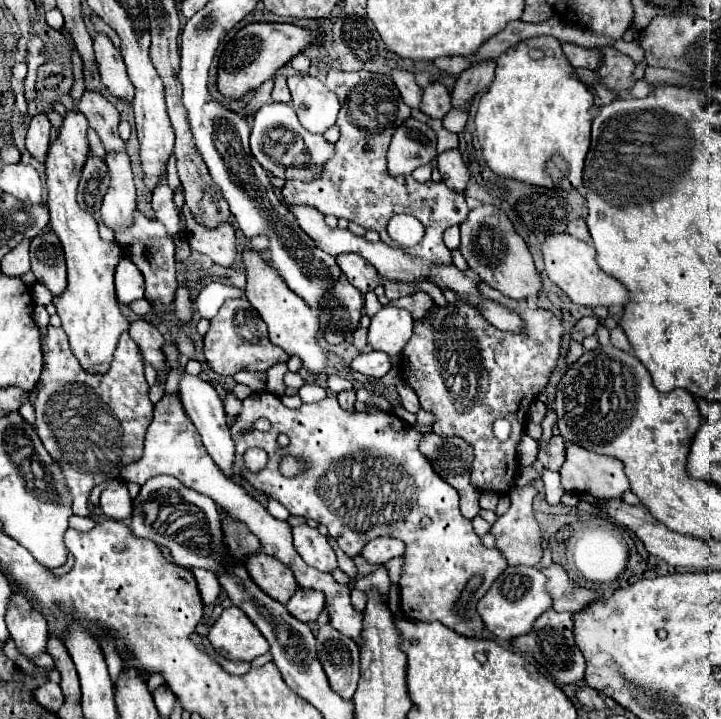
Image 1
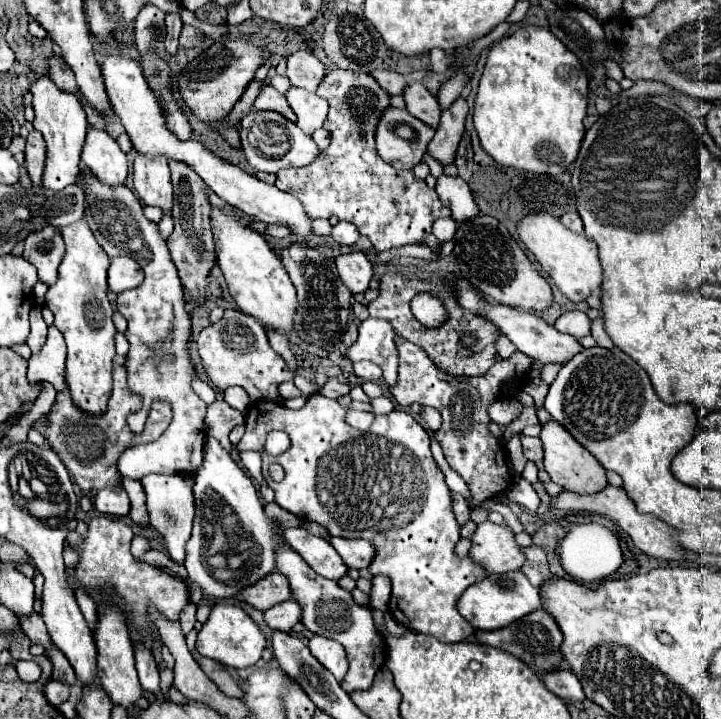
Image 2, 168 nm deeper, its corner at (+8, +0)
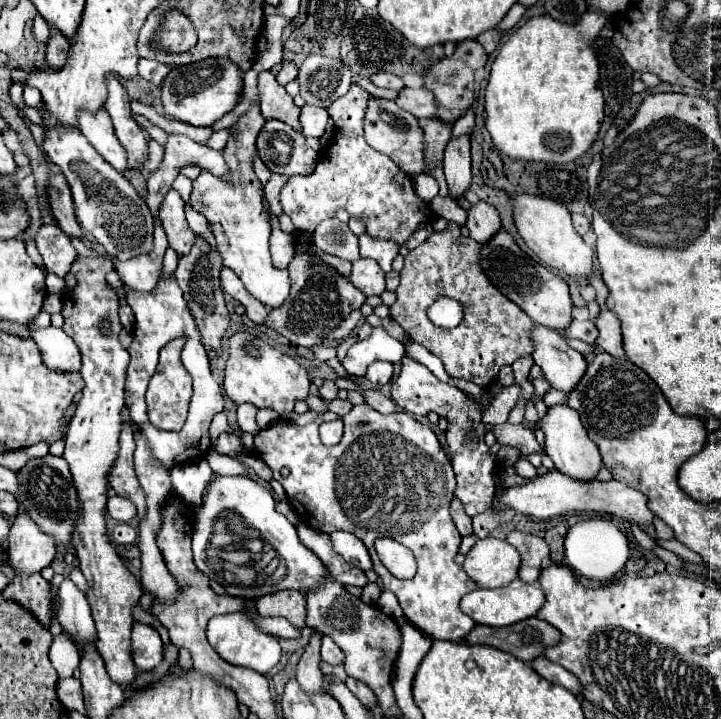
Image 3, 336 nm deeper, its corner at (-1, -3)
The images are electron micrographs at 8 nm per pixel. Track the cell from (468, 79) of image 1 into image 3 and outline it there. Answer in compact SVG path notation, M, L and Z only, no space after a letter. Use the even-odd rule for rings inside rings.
M469 135L451 137L443 153L443 169L449 185L449 197L461 197L471 185L471 157Z

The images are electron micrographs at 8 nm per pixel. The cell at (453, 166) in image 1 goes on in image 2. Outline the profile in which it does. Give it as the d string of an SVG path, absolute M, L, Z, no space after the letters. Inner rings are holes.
M440 176L436 184L436 192L446 208L452 210L452 218L458 222L466 222L474 216L480 214L472 192L468 184L462 178L452 178L452 176Z

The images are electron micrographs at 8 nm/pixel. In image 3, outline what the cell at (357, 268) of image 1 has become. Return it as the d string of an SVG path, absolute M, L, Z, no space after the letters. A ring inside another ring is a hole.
M373 259L353 261L349 281L365 295L381 295L385 291L385 273Z

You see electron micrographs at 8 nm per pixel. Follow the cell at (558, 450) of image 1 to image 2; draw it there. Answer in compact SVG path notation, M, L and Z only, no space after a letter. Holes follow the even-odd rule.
M522 436L520 442L522 442L524 456L526 456L528 460L532 460L532 462L542 460L542 442L540 442L540 438L528 438L528 436Z

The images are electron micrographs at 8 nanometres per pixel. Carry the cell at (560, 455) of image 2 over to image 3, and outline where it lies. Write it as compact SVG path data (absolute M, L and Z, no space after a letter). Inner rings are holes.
M567 405L551 407L541 421L541 429L545 433L545 453L553 459L557 471L563 471L563 475L567 475L567 477L585 479L585 481L591 481L597 477L597 473L603 465L599 449L587 437L587 431L581 425L579 415L571 407L567 407Z

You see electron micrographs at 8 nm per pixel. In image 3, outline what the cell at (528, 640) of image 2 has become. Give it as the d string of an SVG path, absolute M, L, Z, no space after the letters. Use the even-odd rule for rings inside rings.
M529 617L509 627L485 627L477 625L475 631L467 635L469 643L491 645L505 653L515 655L517 659L531 663L541 657L549 645L557 645L561 639L559 631L547 621Z

